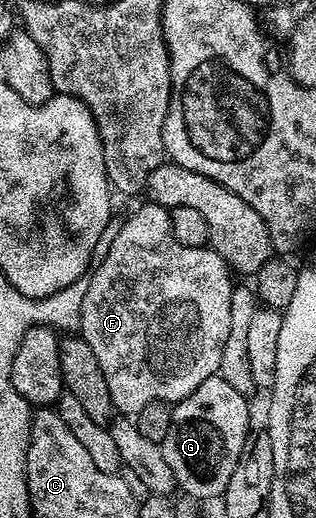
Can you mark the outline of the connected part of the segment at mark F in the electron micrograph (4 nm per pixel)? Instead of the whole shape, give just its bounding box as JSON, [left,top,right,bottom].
[79,203,235,415]

